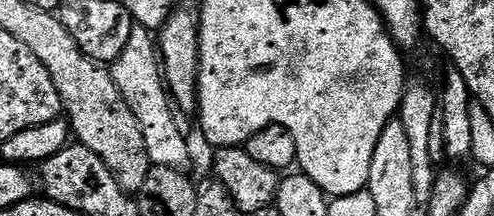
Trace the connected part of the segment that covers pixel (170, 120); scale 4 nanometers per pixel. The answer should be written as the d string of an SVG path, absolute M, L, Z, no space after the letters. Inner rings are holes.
M133 25L130 40L115 62L110 66L114 84L120 95L134 112L142 128L144 143L148 148L148 160L152 166L187 167L188 142L176 123L177 111L170 97L166 79L162 73L162 59L158 53L158 42L146 28ZM173 110L173 111L172 111ZM176 113L176 114L175 114Z

